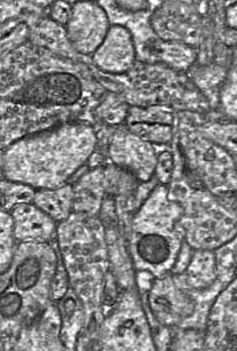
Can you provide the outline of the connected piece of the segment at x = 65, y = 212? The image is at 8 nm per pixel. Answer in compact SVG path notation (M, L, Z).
M65 183L56 189L38 189L33 204L48 214L57 223L68 218L73 211L73 184Z

